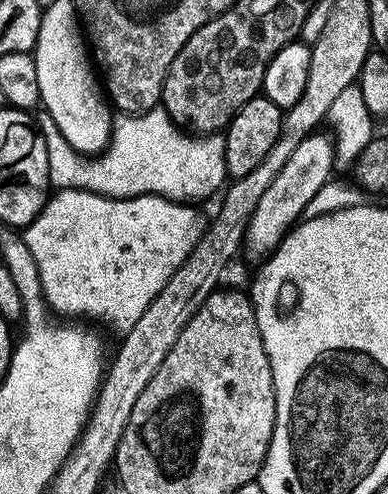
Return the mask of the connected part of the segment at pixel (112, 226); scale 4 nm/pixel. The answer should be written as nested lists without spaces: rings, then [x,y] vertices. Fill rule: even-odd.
[[[62,190],[57,191],[46,203],[40,216],[23,233],[23,242],[36,260],[37,270],[40,272],[43,298],[55,315],[66,316],[68,320],[82,320],[78,318],[92,318],[100,320],[110,326],[119,337],[129,335],[139,320],[149,310],[149,306],[156,301],[164,291],[167,284],[173,280],[183,265],[188,262],[202,234],[200,220],[189,205],[172,202],[164,197],[156,197],[149,194],[146,197],[134,197],[125,199],[105,198],[100,194],[88,193],[86,190]]]

